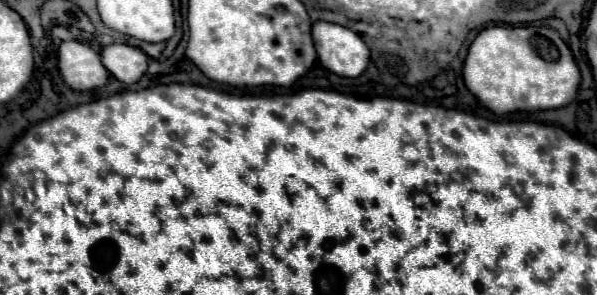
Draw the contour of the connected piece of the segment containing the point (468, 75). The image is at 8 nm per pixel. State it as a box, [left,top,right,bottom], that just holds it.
[463,26,581,112]

